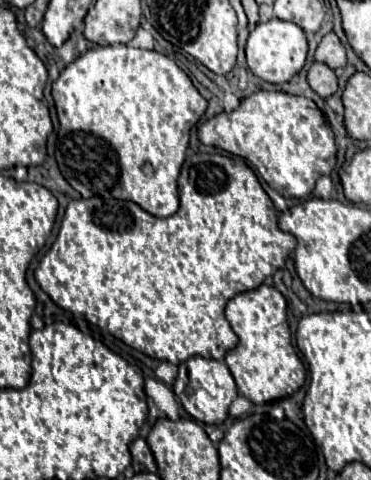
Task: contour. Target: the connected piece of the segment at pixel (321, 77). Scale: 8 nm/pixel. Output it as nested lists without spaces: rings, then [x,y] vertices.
[[[313,63],[313,67],[309,69],[309,75],[307,75],[307,81],[309,81],[311,89],[323,99],[331,97],[337,91],[335,71],[329,69],[325,63]]]

